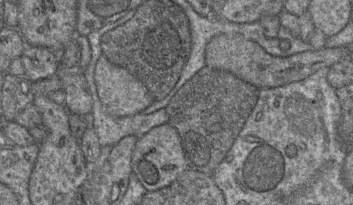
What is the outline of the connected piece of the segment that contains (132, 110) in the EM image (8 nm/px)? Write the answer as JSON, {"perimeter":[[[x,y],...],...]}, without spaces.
{"perimeter":[[[104,55],[96,63],[95,81],[102,105],[112,116],[134,115],[153,103],[141,80],[127,69],[111,63]]]}

